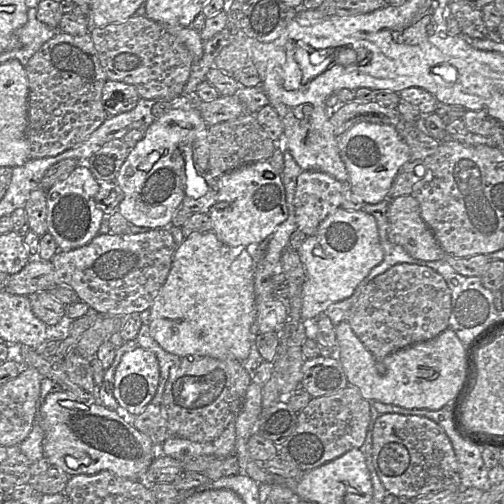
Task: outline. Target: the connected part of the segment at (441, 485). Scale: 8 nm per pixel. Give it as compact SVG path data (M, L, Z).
M380 415L373 428L372 461L386 491L415 499L428 493L461 489L460 467L450 439L434 421L413 415Z

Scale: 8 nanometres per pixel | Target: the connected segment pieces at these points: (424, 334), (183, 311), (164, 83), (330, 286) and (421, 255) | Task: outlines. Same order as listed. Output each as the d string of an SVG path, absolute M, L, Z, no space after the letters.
M399 263L373 278L354 303L348 323L356 336L373 355L379 374L384 374L383 359L400 349L437 337L448 328L452 295L447 282L435 270L410 263Z
M213 231L192 233L177 246L165 283L148 310L154 340L167 352L244 362L254 344L255 262L246 248L229 247Z
M144 7L139 8L134 16L123 22L94 27L90 34L100 64L109 80L133 85L144 99L172 100L183 93L193 66L192 56L175 35L172 26L149 19L144 14Z
M343 207L330 213L315 232L306 237L298 253L305 267L303 320L317 318L329 305L350 297L359 283L384 258L375 217L362 210L346 210Z
M413 195L390 199L387 217L389 240L403 247L413 258L426 261L445 258L434 233L422 219L419 202Z

